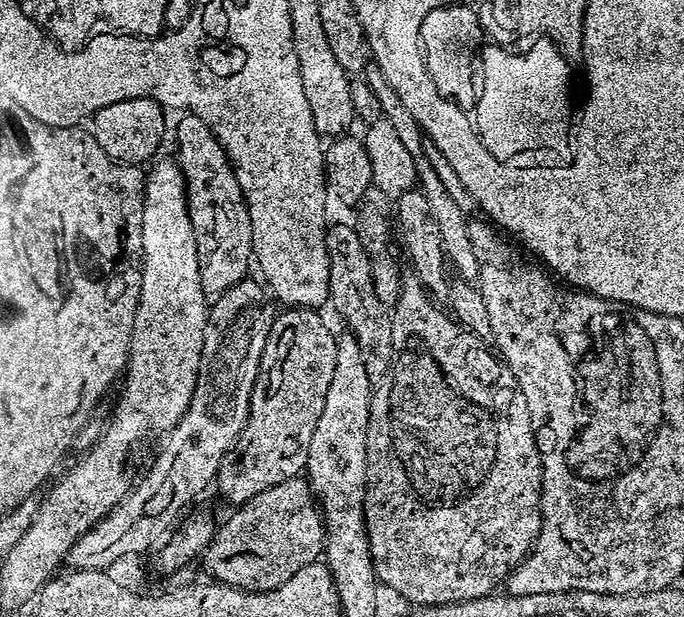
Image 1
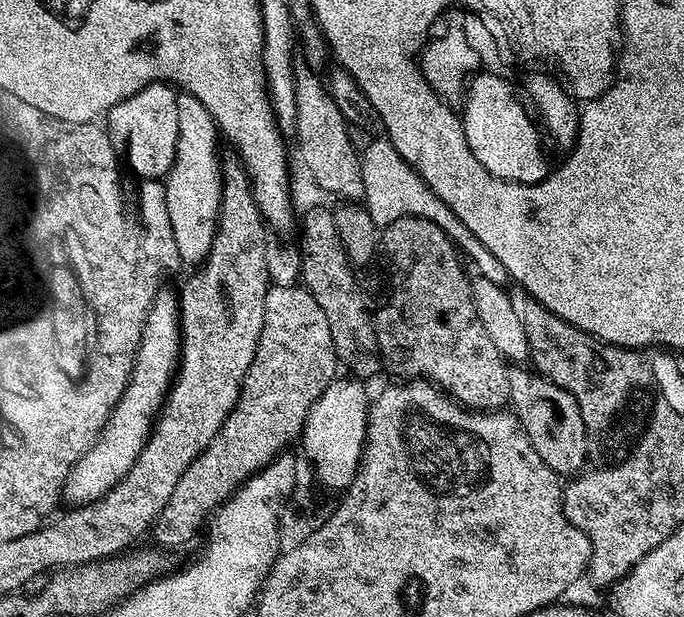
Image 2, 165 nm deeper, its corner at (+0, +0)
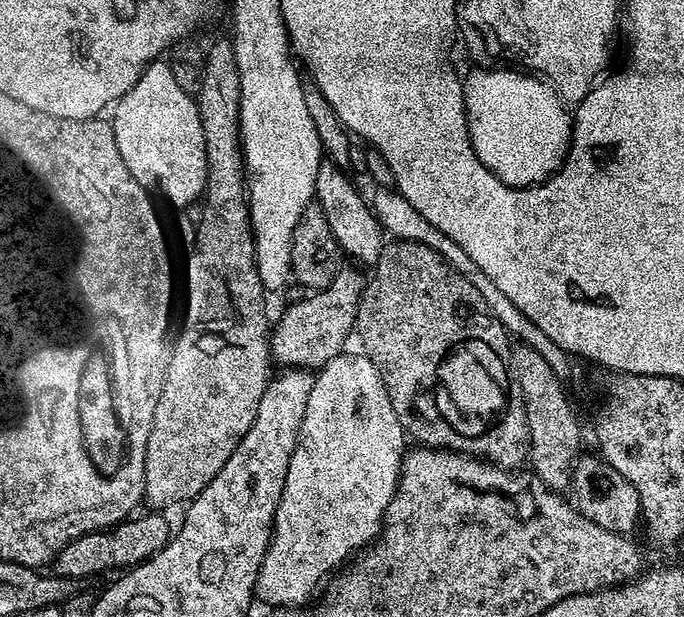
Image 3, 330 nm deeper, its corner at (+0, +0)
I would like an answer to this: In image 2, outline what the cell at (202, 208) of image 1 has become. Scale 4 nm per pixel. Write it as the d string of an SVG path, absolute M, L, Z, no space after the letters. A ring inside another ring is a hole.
M180 92L176 97L178 102L178 146L172 168L163 181L166 194L166 214L170 214L170 226L174 230L174 242L178 246L178 254L185 265L199 265L208 257L210 246L216 237L216 223L222 202L222 178L220 177L221 159L216 158L216 140L218 129L216 119L189 92Z

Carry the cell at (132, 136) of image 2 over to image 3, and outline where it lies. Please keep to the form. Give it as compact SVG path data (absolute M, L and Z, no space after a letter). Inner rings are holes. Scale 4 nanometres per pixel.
M163 59L152 61L138 82L134 82L134 86L126 90L122 99L116 101L114 111L116 113L110 116L114 142L118 142L118 154L122 154L122 162L126 162L126 170L130 170L132 177L143 188L147 188L149 193L157 197L165 196L170 203L177 204L180 208L195 200L197 203L204 195L204 187L208 185L206 138L202 134L202 118L193 93L178 86L171 63Z

